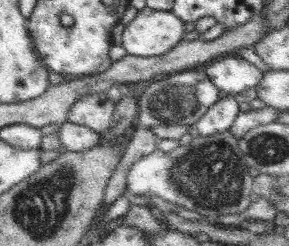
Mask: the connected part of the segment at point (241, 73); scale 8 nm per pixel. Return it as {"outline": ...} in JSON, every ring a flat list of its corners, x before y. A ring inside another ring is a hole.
{"outline":[[229,54,215,59,205,67,209,80,219,89,234,96,256,87,263,72,251,62,237,54]]}

